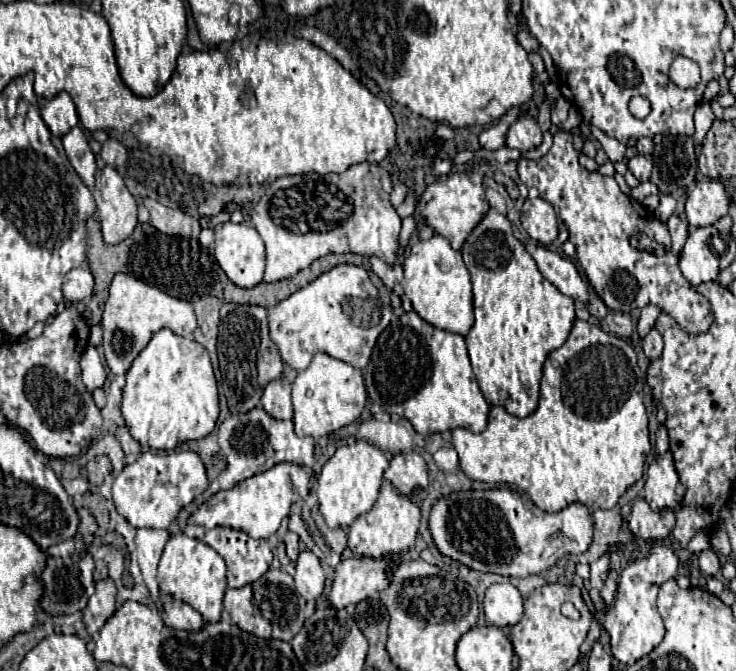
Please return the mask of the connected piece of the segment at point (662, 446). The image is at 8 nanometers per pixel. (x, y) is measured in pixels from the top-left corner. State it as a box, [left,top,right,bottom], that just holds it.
[655,425,669,457]

